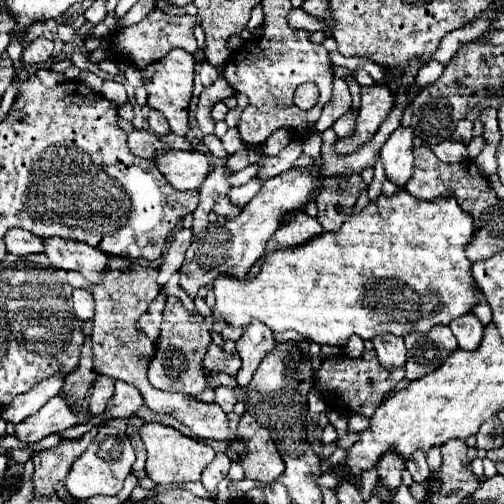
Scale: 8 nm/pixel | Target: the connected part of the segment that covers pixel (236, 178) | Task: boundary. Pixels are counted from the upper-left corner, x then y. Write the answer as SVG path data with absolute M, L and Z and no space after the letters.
M251 164L251 166L247 166L247 168L239 170L239 172L235 172L235 174L231 176L231 180L229 180L229 182L233 182L233 186L247 184L247 182L257 174L257 170L259 170L259 166L257 166L257 164Z

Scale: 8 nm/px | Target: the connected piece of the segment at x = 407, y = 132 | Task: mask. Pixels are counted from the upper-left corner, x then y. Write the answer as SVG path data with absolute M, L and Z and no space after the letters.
M397 128L381 150L385 176L397 188L405 188L413 176L413 138L411 128Z

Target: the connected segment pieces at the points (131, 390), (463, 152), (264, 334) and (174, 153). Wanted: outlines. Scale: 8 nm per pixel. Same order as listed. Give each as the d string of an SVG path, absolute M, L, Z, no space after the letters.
M121 380L115 382L115 396L109 400L107 412L113 418L129 418L143 406L143 396L133 384L125 384Z
M447 140L447 142L443 142L443 144L437 144L437 146L433 146L431 150L433 150L433 154L435 154L439 160L443 160L443 162L447 162L447 164L463 162L463 160L469 158L467 146L465 146L465 144L455 144L455 142L451 142L451 140Z
M251 322L245 328L245 334L237 340L237 352L243 360L243 368L237 374L239 384L247 384L251 382L261 358L271 352L271 348L275 346L275 338L273 332L263 326L261 322Z
M167 150L153 160L159 172L177 190L197 190L209 172L209 156L197 150Z

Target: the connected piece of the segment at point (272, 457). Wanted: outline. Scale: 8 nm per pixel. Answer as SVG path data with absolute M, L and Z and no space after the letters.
M251 424L249 430L239 430L239 432L241 438L245 438L243 442L247 444L249 450L247 456L239 458L245 476L271 484L277 476L283 474L283 458L279 456L269 430L261 428L259 424Z

